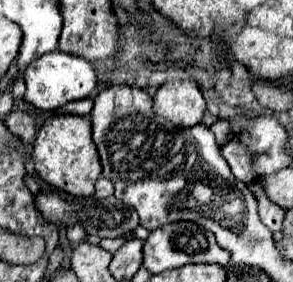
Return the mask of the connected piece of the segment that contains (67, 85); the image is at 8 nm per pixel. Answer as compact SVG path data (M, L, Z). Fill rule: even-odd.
M53 50L49 54L43 54L43 56L35 58L25 68L23 76L25 76L23 100L29 102L31 106L43 110L43 112L53 112L57 108L65 106L67 102L87 98L97 86L97 74L95 74L93 66L87 60L83 60L83 58L65 54L61 50Z

